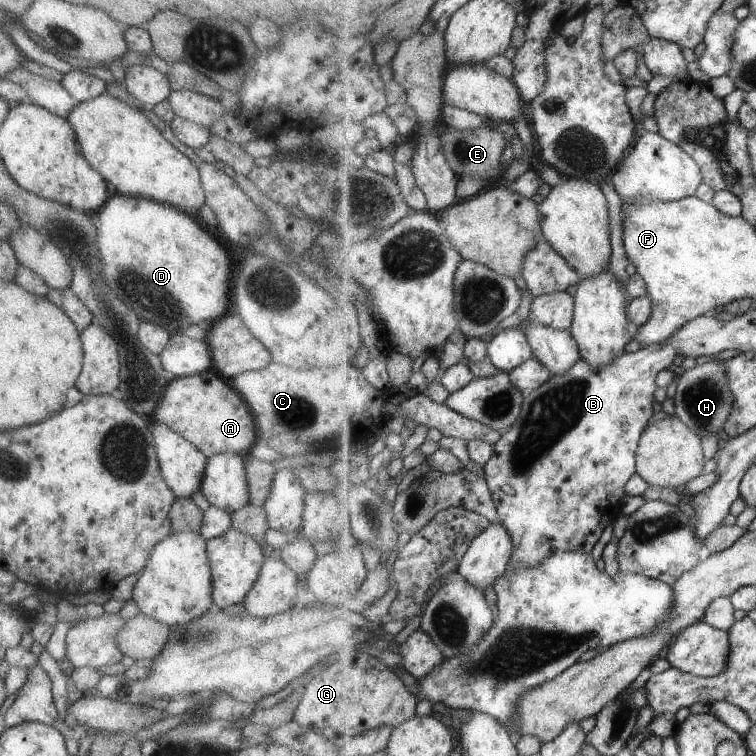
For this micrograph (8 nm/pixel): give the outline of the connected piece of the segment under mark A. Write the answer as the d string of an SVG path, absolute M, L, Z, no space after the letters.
M212 367L206 371L187 375L186 377L175 377L169 381L162 392L162 397L155 407L151 419L153 422L164 424L187 442L193 444L206 458L219 453L247 452L257 442L256 424L244 400L238 392L229 385L229 381L221 377Z

